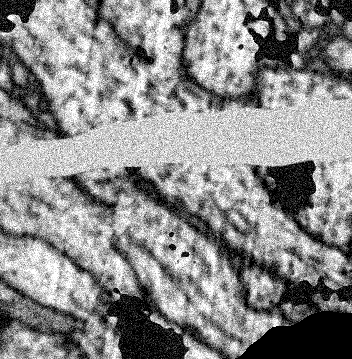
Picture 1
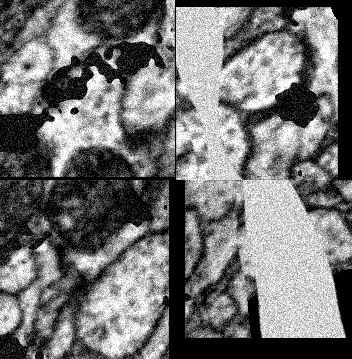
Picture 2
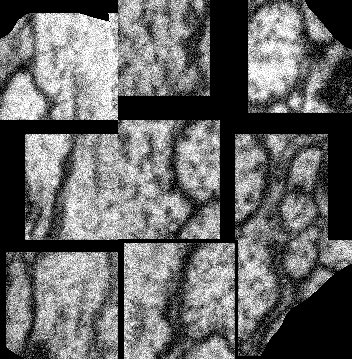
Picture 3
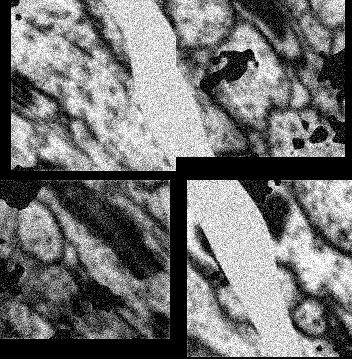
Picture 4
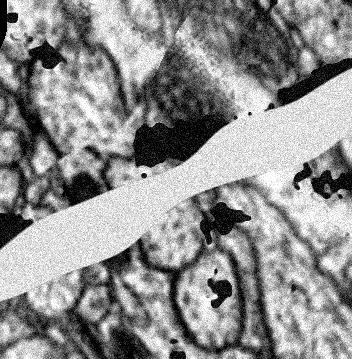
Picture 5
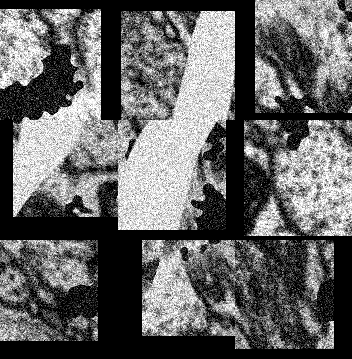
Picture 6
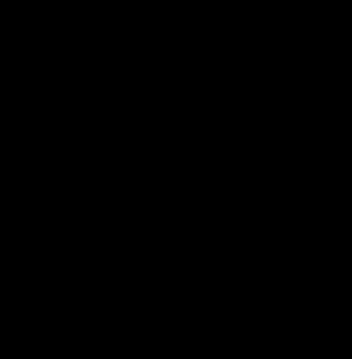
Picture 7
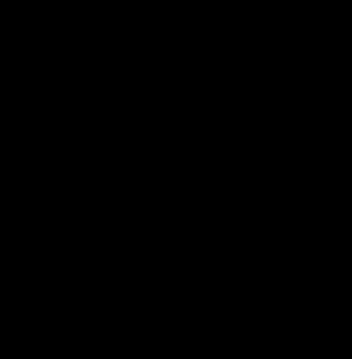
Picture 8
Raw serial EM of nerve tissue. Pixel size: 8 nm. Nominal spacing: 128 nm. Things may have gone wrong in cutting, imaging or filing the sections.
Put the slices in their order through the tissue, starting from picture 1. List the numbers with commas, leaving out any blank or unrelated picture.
1, 3, 4, 6, 5, 2

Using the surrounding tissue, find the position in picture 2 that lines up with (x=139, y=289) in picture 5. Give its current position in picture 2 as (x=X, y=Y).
(x=291, y=136)

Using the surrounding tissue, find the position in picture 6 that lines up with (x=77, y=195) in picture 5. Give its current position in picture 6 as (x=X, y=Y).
(x=219, y=275)

